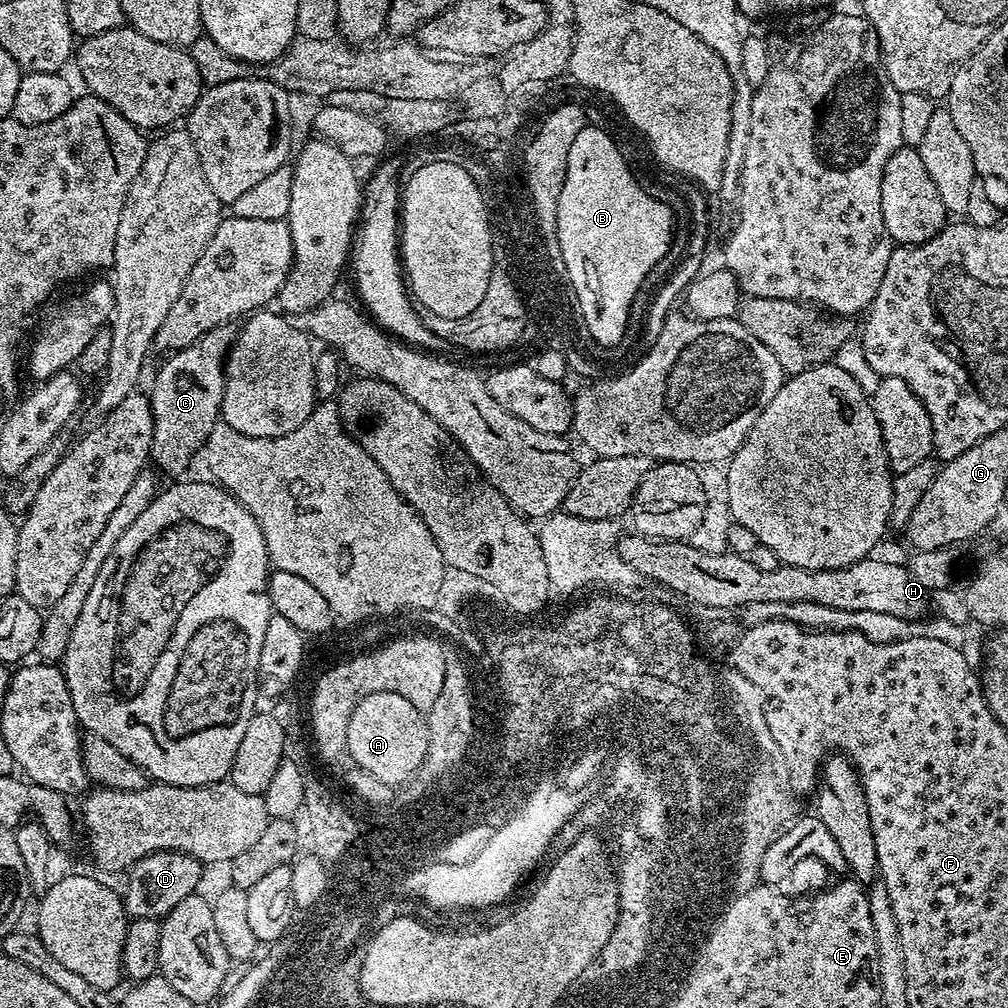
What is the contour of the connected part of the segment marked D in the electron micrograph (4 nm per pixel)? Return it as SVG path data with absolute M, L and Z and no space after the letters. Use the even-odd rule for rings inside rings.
M152 852L132 865L128 889L122 892L125 913L132 918L163 918L182 898L193 895L206 871L205 865L185 852Z

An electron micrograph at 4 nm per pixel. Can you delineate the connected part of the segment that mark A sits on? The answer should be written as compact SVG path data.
M379 692L358 702L350 718L347 755L361 773L384 784L403 786L419 771L427 756L429 729L425 713L415 708L402 694Z

